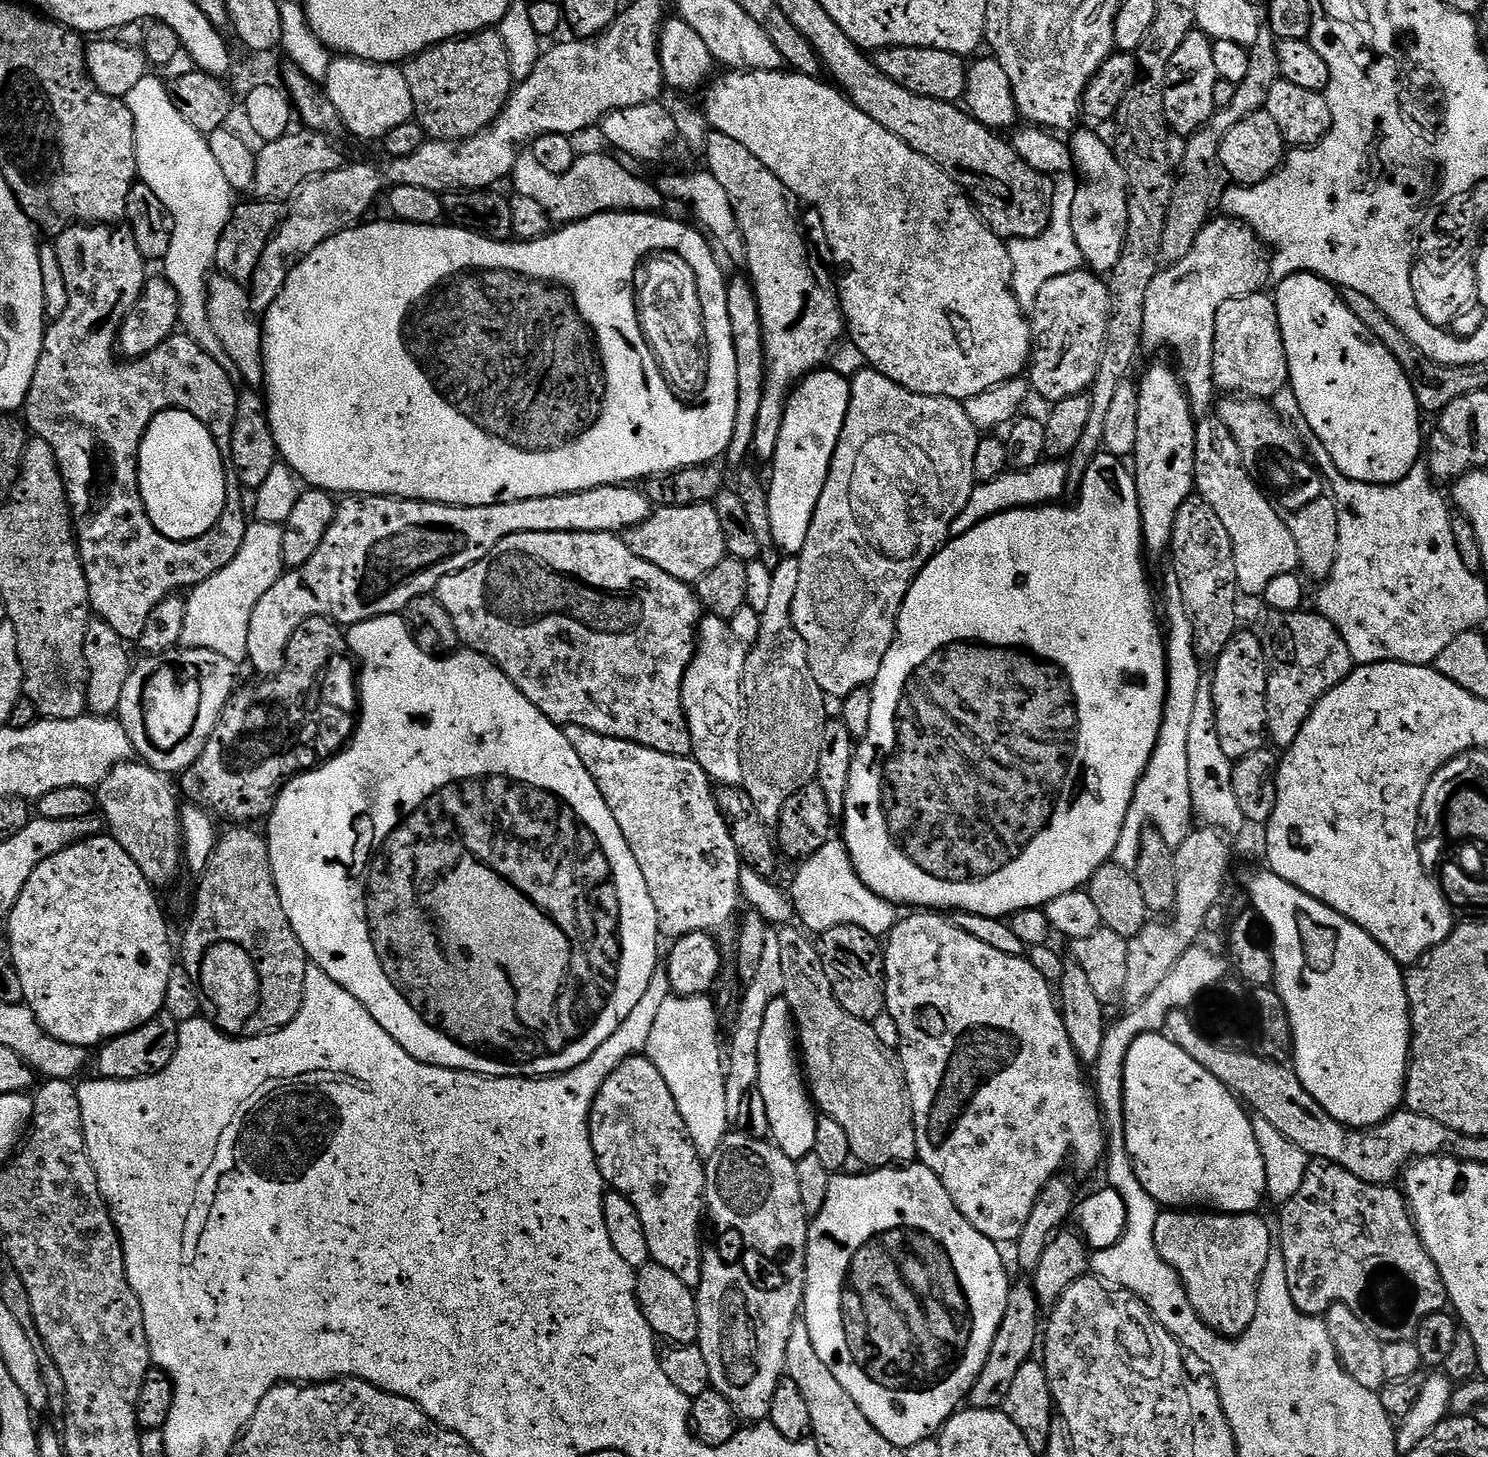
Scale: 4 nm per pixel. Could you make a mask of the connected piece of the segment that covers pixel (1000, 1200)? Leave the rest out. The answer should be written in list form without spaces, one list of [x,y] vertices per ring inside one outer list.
[[[916,910],[913,916],[897,919],[896,925],[886,937],[884,949],[884,969],[886,970],[886,1013],[894,1022],[898,1022],[900,1047],[898,1055],[904,1067],[904,1077],[908,1083],[908,1097],[914,1110],[914,1126],[916,1127],[916,1155],[919,1163],[925,1164],[933,1174],[946,1186],[946,1194],[958,1206],[958,1210],[988,1240],[995,1240],[997,1245],[1014,1242],[1022,1234],[1022,1226],[1026,1226],[1026,1218],[1030,1218],[1030,1210],[1034,1210],[1034,1202],[1038,1202],[1038,1194],[1048,1185],[1050,1180],[1057,1179],[1060,1167],[1072,1155],[1072,1160],[1084,1172],[1092,1172],[1103,1165],[1106,1160],[1108,1137],[1101,1101],[1094,1091],[1093,1085],[1084,1077],[1085,1065],[1078,1058],[1076,1046],[1072,1043],[1068,1027],[1060,1013],[1053,985],[1023,955],[1011,956],[1002,954],[1002,950],[994,950],[994,946],[986,946],[979,938],[966,934],[966,930],[958,930],[947,915],[937,914],[932,910]]]

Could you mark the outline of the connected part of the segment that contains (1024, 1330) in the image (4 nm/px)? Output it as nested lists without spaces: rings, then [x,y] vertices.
[[[1031,1283],[1016,1284],[1006,1292],[1006,1314],[1002,1314],[1002,1326],[998,1326],[998,1334],[994,1334],[994,1346],[990,1346],[990,1354],[986,1366],[978,1374],[974,1386],[966,1397],[967,1407],[978,1410],[991,1408],[1003,1409],[1006,1393],[1014,1383],[1018,1370],[1022,1370],[1025,1362],[1033,1359],[1035,1350],[1042,1340],[1042,1309]]]

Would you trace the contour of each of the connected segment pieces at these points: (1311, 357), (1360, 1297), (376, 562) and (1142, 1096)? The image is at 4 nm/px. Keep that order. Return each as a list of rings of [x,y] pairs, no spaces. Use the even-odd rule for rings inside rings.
[[[1299,272],[1287,276],[1275,287],[1274,299],[1286,346],[1288,378],[1298,398],[1302,420],[1308,423],[1309,430],[1316,435],[1315,439],[1326,446],[1330,458],[1334,458],[1334,466],[1338,466],[1346,478],[1367,484],[1397,484],[1410,474],[1422,456],[1422,409],[1412,389],[1413,377],[1353,314],[1337,285],[1314,272]]]
[[[1313,1159],[1306,1178],[1302,1178],[1302,1186],[1298,1186],[1298,1194],[1285,1202],[1279,1212],[1278,1250],[1286,1262],[1290,1298],[1294,1298],[1294,1306],[1302,1314],[1323,1317],[1330,1306],[1345,1304],[1381,1342],[1393,1344],[1415,1341],[1418,1326],[1430,1314],[1445,1311],[1449,1298],[1442,1274],[1422,1242],[1408,1201],[1399,1187],[1362,1182],[1350,1170],[1342,1170],[1342,1166]]]
[[[607,484],[601,488],[591,488],[590,490],[582,490],[581,492],[567,492],[566,494],[543,496],[542,498],[526,498],[525,500],[515,500],[514,502],[506,502],[505,504],[491,504],[490,506],[478,506],[477,508],[458,508],[455,504],[430,504],[426,500],[400,500],[397,496],[345,495],[339,501],[336,509],[336,517],[330,526],[330,530],[326,530],[326,538],[322,538],[322,546],[318,546],[318,550],[314,550],[314,558],[310,558],[310,562],[306,562],[300,568],[285,571],[284,575],[280,577],[280,580],[274,582],[274,586],[270,586],[270,590],[266,590],[266,594],[262,594],[258,606],[254,606],[254,614],[250,614],[248,660],[250,664],[256,667],[256,672],[260,675],[260,678],[277,676],[284,669],[284,658],[288,655],[288,643],[294,638],[297,630],[304,627],[304,623],[310,618],[327,616],[329,620],[335,620],[341,626],[351,626],[363,620],[373,620],[376,616],[395,616],[403,613],[405,606],[410,602],[414,602],[414,598],[435,593],[438,582],[442,582],[442,578],[446,578],[450,574],[454,574],[458,570],[462,570],[466,566],[470,566],[474,562],[486,558],[486,554],[490,554],[490,550],[494,550],[494,546],[498,546],[498,542],[502,542],[502,538],[510,538],[510,534],[530,534],[531,532],[534,534],[546,534],[547,532],[623,533],[625,530],[641,524],[654,511],[652,501],[648,499],[647,495],[641,489],[639,492],[636,488],[639,487]]]
[[[1147,1032],[1130,1046],[1124,1067],[1124,1137],[1138,1182],[1165,1209],[1252,1214],[1260,1203],[1265,1203],[1266,1166],[1254,1138],[1252,1121],[1253,1117],[1232,1091],[1218,1082],[1210,1070],[1198,1066],[1186,1050],[1174,1046],[1167,1036]]]

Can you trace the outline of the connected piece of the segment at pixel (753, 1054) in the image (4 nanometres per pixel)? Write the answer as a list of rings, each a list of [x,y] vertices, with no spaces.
[[[770,928],[765,935],[765,951],[762,953],[761,965],[755,971],[754,978],[747,983],[747,988],[738,1020],[736,1030],[730,1046],[730,1058],[727,1057],[725,1080],[726,1086],[726,1120],[730,1126],[738,1122],[739,1108],[746,1093],[753,1091],[759,1083],[758,1080],[758,1039],[762,1032],[763,1019],[770,1002],[779,999],[785,990],[782,969],[782,950],[779,949],[778,930]]]

